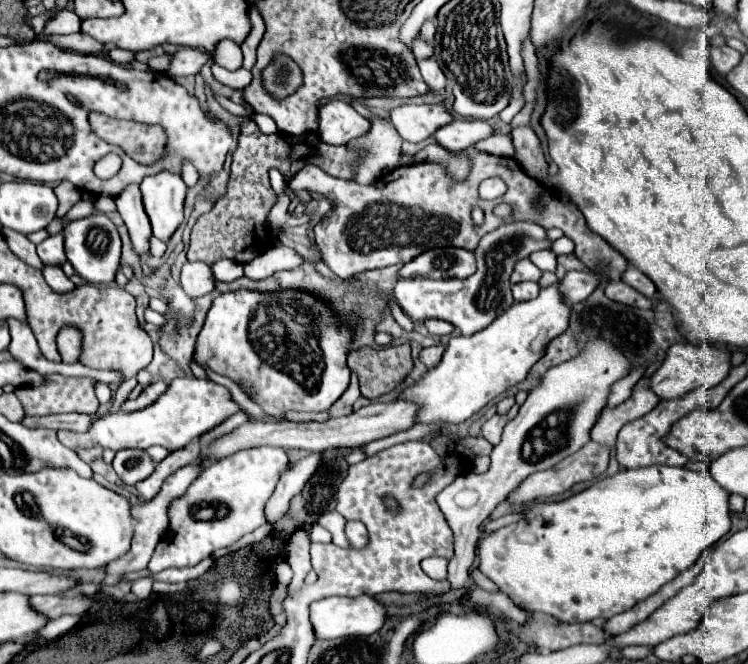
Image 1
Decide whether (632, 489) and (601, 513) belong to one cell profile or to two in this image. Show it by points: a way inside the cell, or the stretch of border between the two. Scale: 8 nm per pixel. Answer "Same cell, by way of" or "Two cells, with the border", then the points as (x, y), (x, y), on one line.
Same cell, by way of (617, 504)

